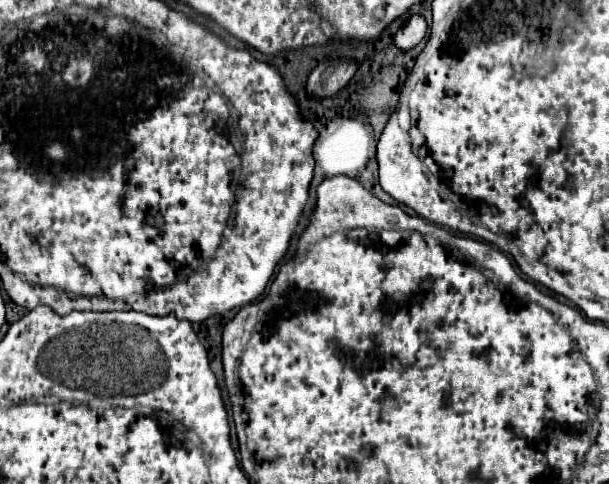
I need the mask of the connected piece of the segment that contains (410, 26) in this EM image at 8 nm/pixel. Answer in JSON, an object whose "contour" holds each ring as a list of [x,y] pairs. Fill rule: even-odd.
{"contour":[[[410,16],[404,22],[404,26],[396,32],[394,44],[402,52],[408,52],[408,50],[412,50],[414,46],[418,46],[422,42],[424,34],[426,34],[426,20],[422,16]]]}

